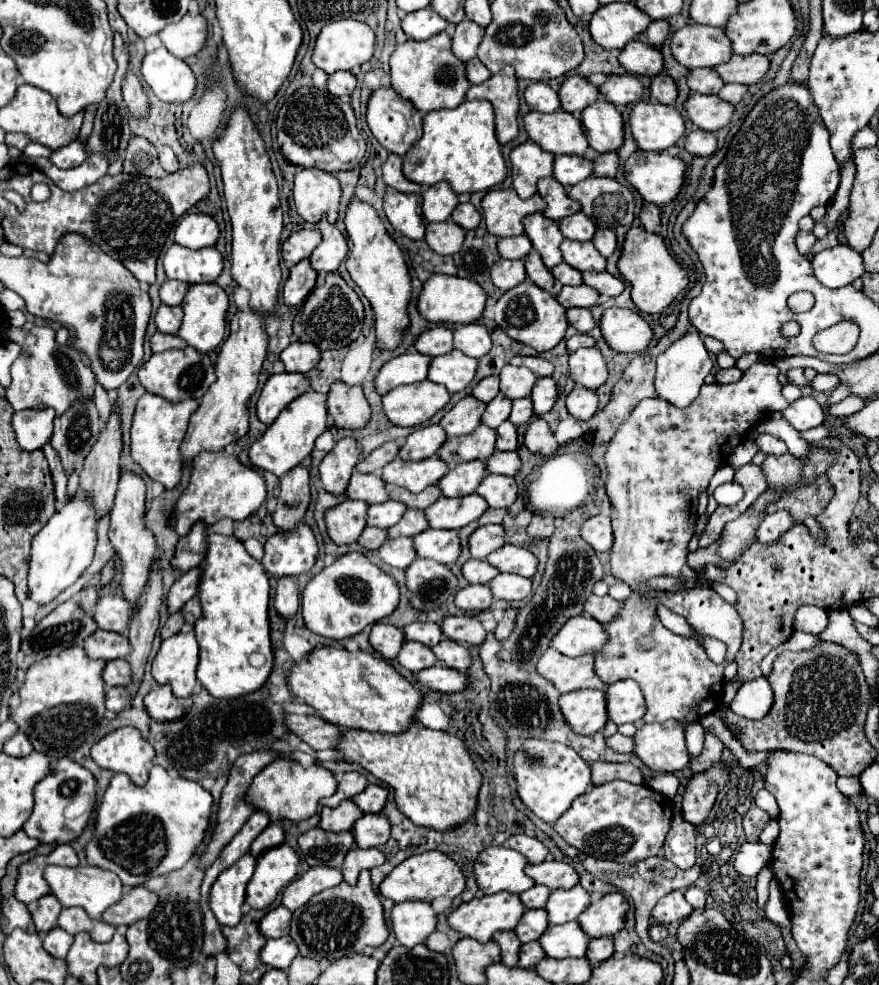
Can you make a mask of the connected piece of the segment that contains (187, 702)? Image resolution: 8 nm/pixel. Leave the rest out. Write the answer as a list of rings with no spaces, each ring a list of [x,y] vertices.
[[[158,686],[148,692],[144,704],[152,720],[170,722],[182,718],[188,712],[188,708],[192,706],[192,698],[176,698],[172,694],[172,688]]]

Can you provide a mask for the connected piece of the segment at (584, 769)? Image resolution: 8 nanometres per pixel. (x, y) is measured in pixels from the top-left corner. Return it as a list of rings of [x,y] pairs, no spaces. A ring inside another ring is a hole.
[[[526,740],[524,748],[520,752],[516,752],[514,756],[514,778],[516,778],[516,786],[518,786],[518,794],[522,798],[522,802],[544,822],[554,824],[572,804],[574,798],[578,798],[580,794],[584,794],[590,786],[590,766],[568,746],[564,744],[556,744],[556,742],[544,742],[544,740]]]

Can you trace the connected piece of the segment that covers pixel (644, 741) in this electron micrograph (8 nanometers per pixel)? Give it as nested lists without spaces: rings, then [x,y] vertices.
[[[678,720],[644,724],[634,740],[636,756],[654,772],[678,772],[688,766],[684,726]]]

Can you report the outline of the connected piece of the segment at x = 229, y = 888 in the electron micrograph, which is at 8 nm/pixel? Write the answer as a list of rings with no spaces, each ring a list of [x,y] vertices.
[[[246,852],[236,864],[226,868],[212,886],[210,908],[220,924],[236,926],[242,918],[246,886],[256,870],[256,856]]]

